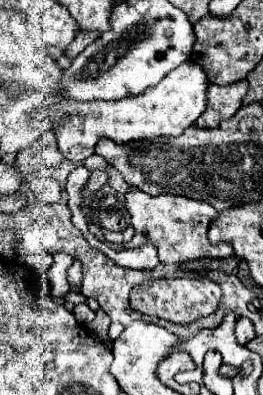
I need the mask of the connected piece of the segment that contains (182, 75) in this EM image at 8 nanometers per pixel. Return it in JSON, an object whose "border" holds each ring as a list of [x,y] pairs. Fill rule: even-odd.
{"border":[[[188,61],[176,67],[176,71],[170,71],[156,87],[144,91],[144,95],[134,95],[132,99],[118,101],[64,101],[60,105],[40,109],[34,117],[52,121],[58,137],[58,147],[64,157],[72,163],[82,163],[94,153],[94,147],[102,137],[108,137],[116,143],[128,143],[138,139],[154,139],[160,135],[182,135],[182,131],[194,125],[196,119],[204,113],[208,103],[208,87],[210,83],[204,67]],[[62,115],[70,115],[70,121],[62,123]]]}

